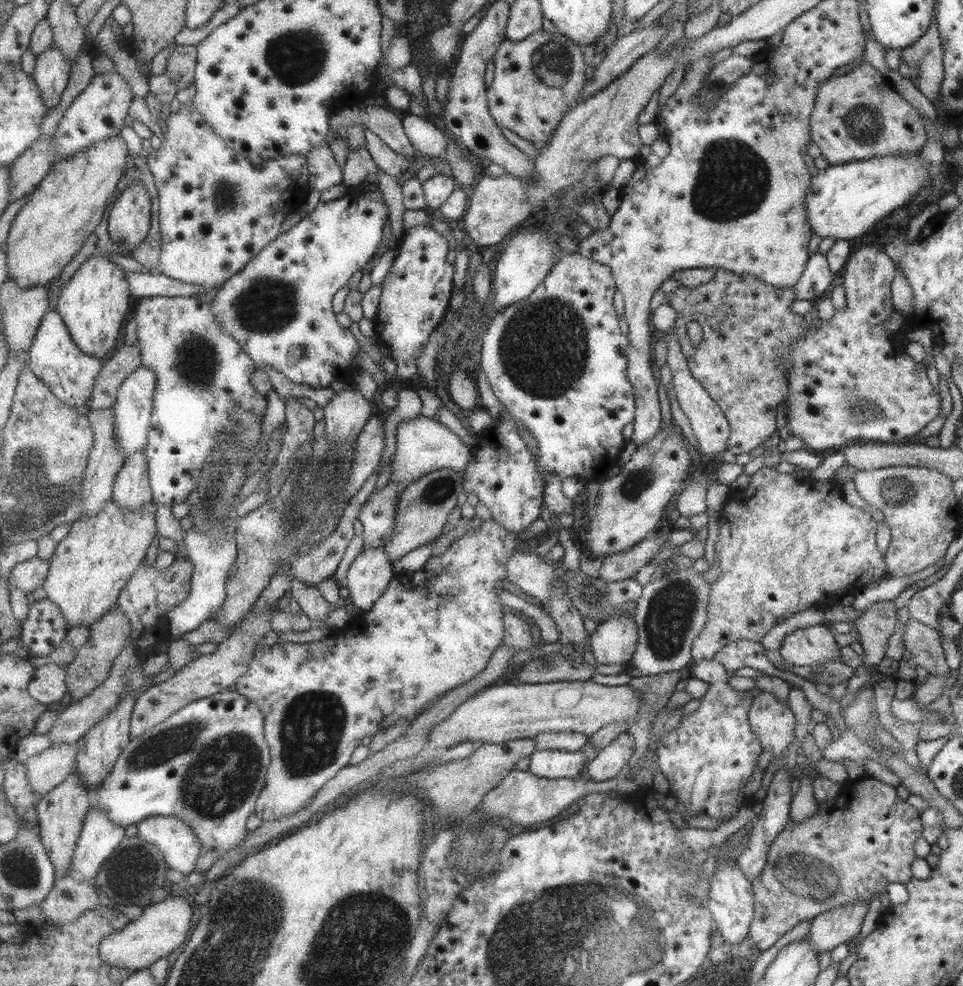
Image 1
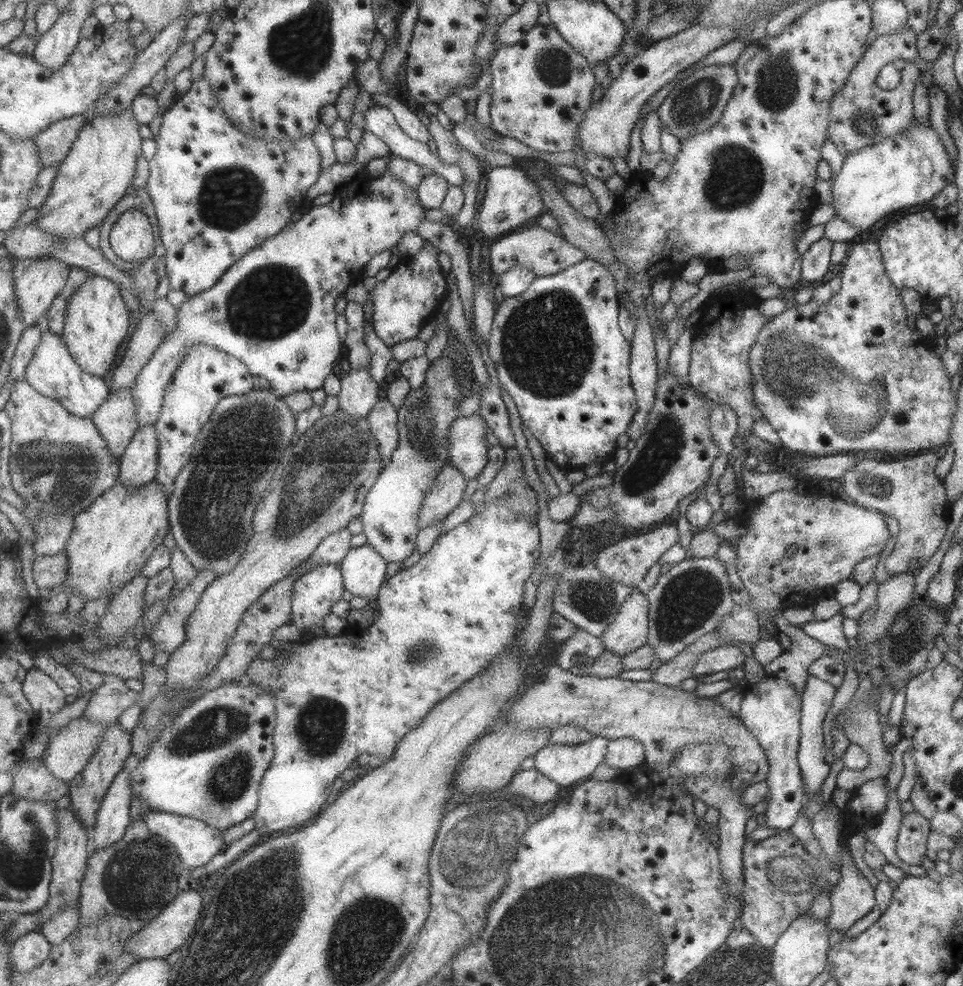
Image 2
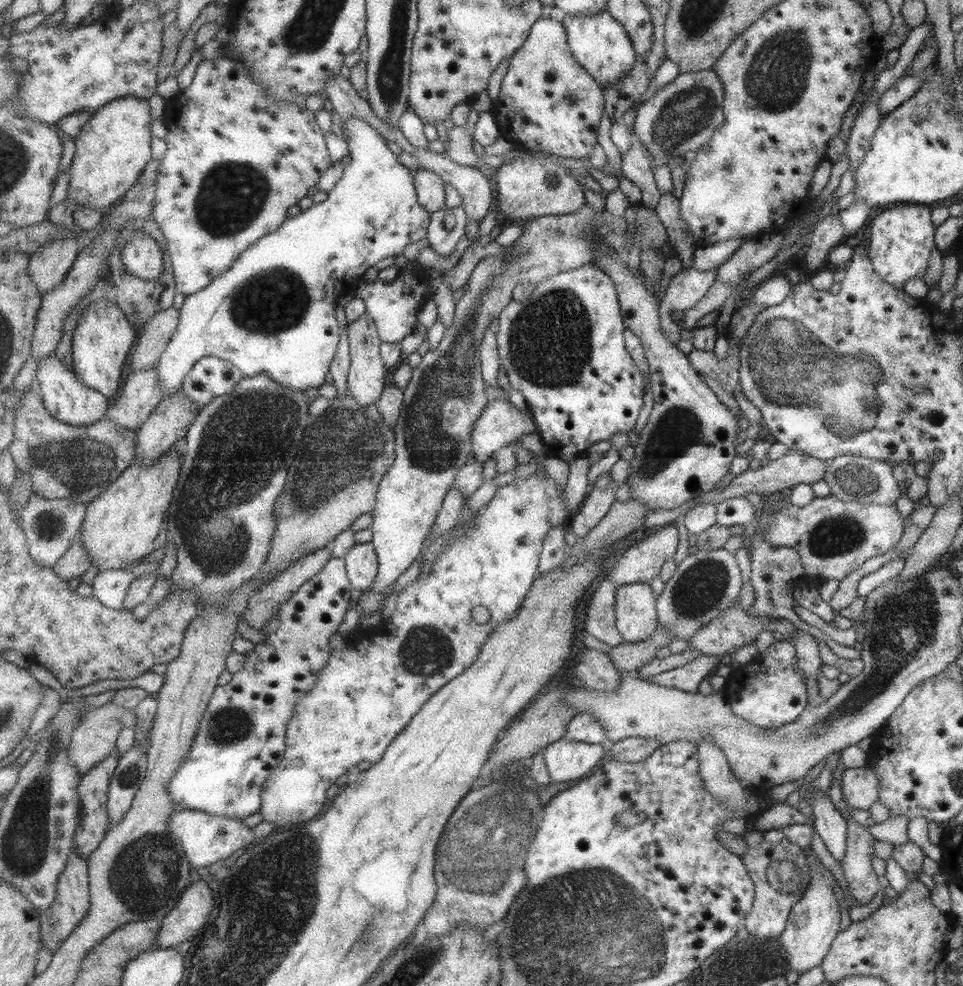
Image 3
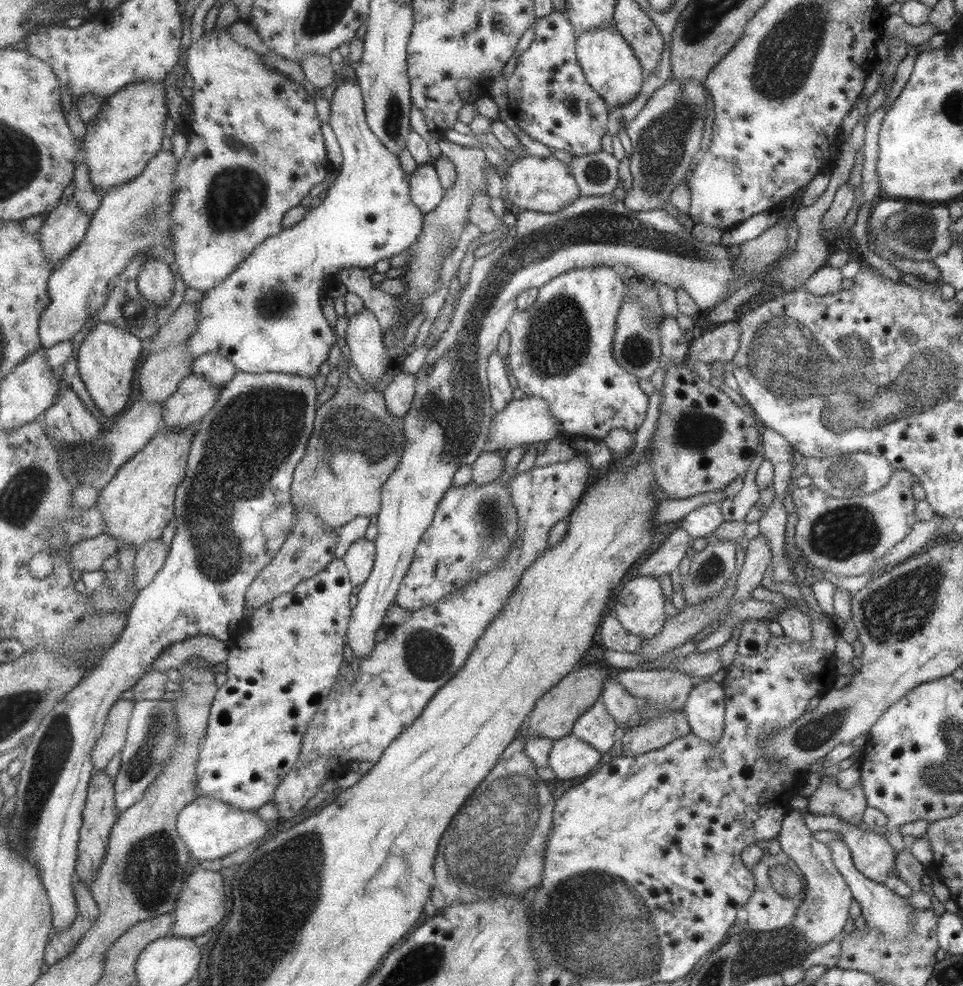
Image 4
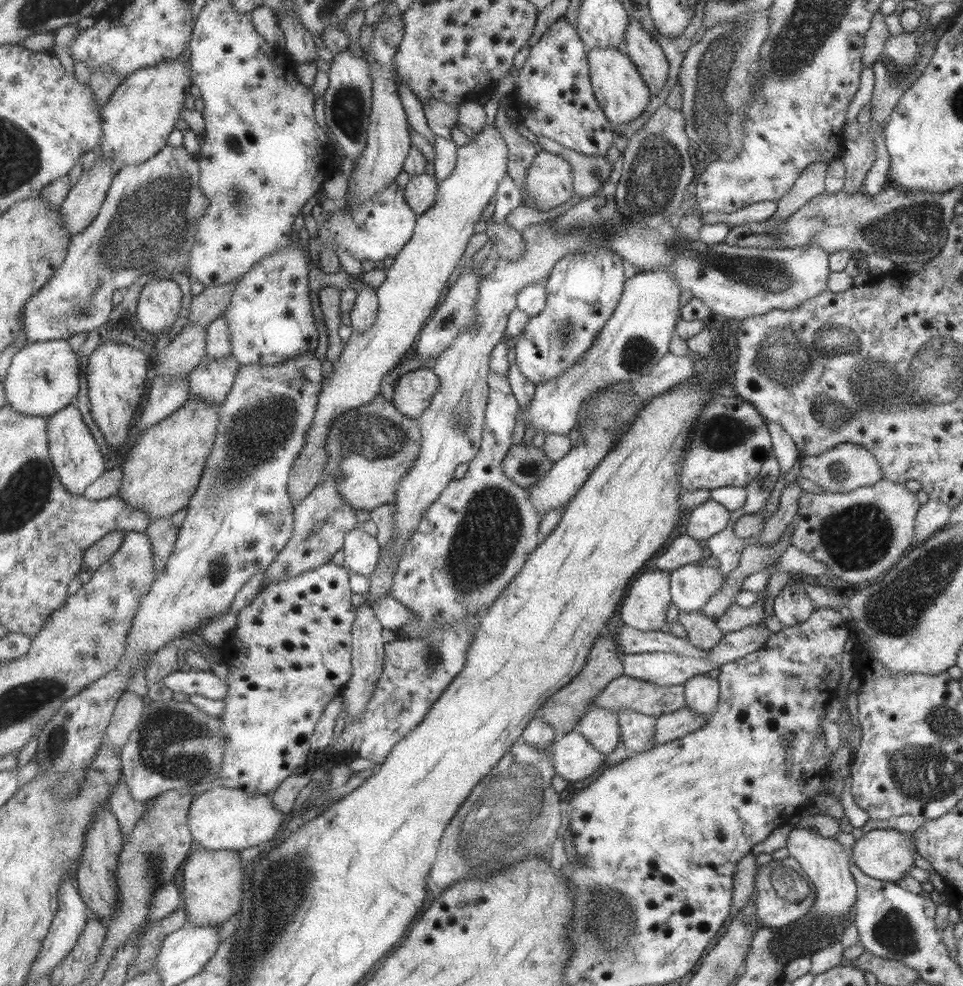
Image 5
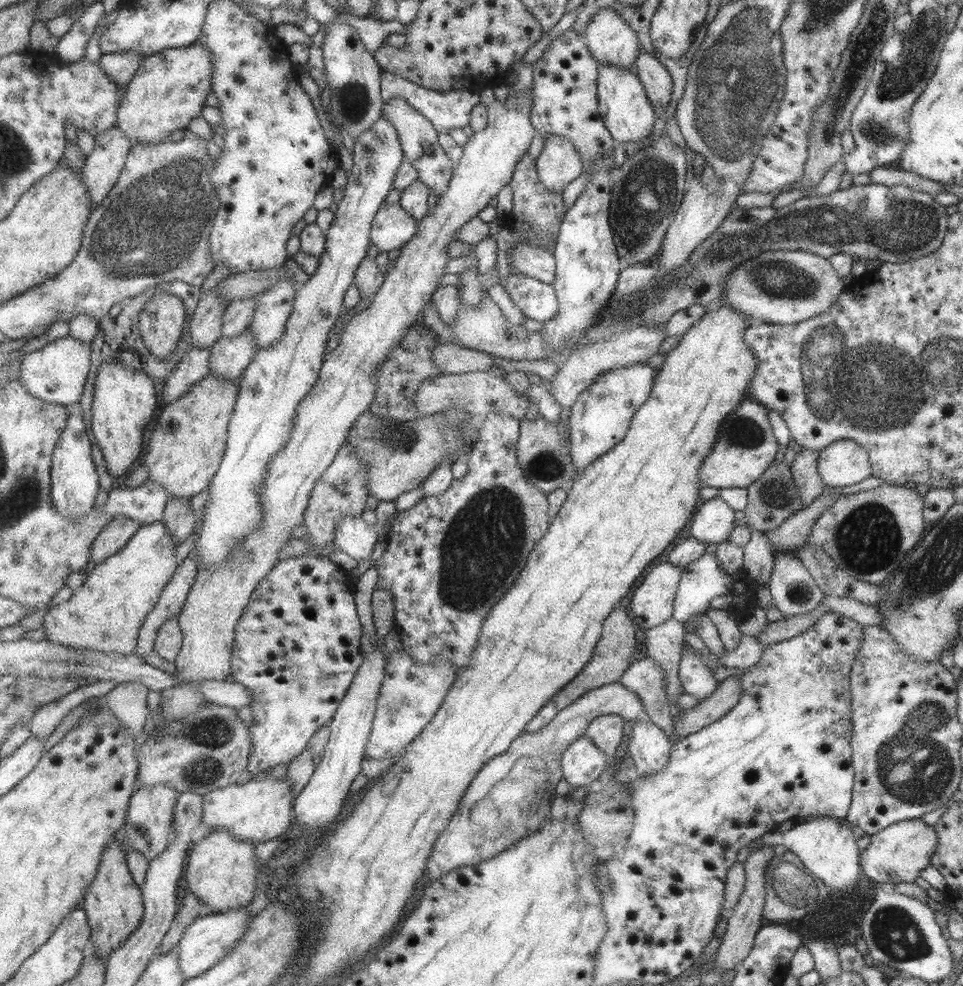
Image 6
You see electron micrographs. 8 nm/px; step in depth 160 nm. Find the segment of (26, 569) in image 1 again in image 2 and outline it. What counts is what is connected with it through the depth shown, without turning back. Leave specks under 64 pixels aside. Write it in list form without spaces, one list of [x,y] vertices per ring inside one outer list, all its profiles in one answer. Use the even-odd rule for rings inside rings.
[[[60,552],[55,556],[35,556],[34,559],[33,578],[42,592],[55,592],[57,586],[64,585],[68,579],[67,553]]]

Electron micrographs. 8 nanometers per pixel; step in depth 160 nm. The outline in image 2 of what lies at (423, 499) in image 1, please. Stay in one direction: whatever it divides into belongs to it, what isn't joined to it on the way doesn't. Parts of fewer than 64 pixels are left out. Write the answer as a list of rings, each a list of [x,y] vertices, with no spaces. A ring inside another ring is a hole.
[[[455,465],[442,468],[440,476],[434,482],[432,491],[425,497],[422,504],[420,528],[428,527],[434,522],[443,521],[447,514],[451,514],[465,496],[467,490],[467,475]]]

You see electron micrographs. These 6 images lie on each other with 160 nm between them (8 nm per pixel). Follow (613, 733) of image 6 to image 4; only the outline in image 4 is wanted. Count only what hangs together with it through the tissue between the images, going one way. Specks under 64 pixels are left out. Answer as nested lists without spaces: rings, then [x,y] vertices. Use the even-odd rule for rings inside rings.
[[[599,696],[597,700],[573,723],[572,735],[579,740],[586,742],[602,755],[606,752],[614,750],[615,738],[613,732],[617,730],[617,723],[612,716],[605,710],[602,698]]]

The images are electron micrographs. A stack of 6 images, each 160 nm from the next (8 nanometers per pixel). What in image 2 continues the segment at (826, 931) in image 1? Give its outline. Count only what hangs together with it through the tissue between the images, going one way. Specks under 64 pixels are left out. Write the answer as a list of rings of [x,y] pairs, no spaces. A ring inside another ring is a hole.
[[[841,856],[840,877],[831,886],[831,912],[825,920],[829,932],[847,931],[875,906],[874,888],[857,869],[854,861]]]

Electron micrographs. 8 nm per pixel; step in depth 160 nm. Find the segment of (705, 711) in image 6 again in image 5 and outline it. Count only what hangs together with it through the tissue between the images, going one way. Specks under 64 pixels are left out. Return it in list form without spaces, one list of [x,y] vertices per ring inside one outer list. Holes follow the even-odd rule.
[[[687,705],[673,712],[661,714],[655,719],[652,746],[675,740],[684,734],[691,733],[703,726],[707,719],[707,715],[699,714]]]

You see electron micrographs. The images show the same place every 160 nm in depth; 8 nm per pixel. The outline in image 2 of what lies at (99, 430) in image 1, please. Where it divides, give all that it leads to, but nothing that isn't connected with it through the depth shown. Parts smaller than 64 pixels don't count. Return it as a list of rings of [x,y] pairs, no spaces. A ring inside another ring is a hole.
[[[125,388],[111,394],[91,418],[107,442],[109,454],[121,459],[140,428],[137,405],[131,389]]]

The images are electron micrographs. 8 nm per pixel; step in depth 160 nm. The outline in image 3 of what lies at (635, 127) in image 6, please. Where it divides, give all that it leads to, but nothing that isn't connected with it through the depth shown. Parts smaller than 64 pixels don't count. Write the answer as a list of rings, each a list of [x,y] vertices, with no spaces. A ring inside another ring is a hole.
[[[606,10],[585,16],[560,15],[560,17],[567,31],[568,46],[571,48],[572,55],[601,89],[603,89],[603,84],[617,82],[628,76],[635,62],[636,52],[625,29],[613,20]]]

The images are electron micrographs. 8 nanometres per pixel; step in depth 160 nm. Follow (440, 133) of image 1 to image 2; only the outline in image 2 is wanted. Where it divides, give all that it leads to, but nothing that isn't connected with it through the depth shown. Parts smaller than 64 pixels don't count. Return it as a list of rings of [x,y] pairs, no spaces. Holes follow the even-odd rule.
[[[373,93],[372,97],[375,98],[377,105],[389,108],[395,114],[401,128],[409,136],[412,136],[415,140],[419,140],[425,144],[429,142],[429,136],[431,136],[433,140],[429,127],[419,120],[419,111],[413,112],[413,110],[411,110],[409,106],[405,106],[399,98],[392,98],[386,93]]]

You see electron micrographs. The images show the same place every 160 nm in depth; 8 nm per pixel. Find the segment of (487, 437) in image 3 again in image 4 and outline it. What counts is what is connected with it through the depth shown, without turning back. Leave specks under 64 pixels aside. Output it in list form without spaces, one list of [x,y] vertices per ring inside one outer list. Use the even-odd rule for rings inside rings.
[[[525,396],[522,399],[509,401],[505,410],[497,412],[497,415],[494,417],[494,426],[489,438],[489,446],[491,446],[491,451],[498,451],[502,448],[509,450],[541,441],[547,443],[558,435],[560,435],[558,420],[556,426],[556,420],[546,400],[536,396]]]

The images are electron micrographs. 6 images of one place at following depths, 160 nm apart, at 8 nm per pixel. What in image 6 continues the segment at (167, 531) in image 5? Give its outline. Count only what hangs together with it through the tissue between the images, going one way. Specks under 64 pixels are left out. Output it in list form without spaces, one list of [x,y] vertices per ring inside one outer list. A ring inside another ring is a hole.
[[[181,497],[170,499],[163,517],[163,521],[173,535],[175,546],[181,545],[195,532],[200,519],[199,514],[192,507],[192,498],[182,499]]]

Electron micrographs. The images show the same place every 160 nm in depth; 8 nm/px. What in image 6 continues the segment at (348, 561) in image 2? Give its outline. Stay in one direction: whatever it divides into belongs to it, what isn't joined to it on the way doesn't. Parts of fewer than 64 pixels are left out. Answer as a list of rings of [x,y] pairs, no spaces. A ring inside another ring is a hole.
[[[343,517],[340,524],[337,525],[334,545],[356,563],[367,560],[370,554],[373,554],[377,542],[379,542],[379,527],[376,524],[367,524],[361,517]]]

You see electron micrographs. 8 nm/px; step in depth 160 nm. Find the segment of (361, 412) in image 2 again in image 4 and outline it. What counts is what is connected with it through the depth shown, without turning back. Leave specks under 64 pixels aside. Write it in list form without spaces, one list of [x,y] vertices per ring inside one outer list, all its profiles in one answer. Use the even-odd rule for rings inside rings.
[[[366,307],[349,320],[345,339],[352,364],[363,380],[374,389],[375,383],[387,374],[392,360],[385,345],[384,330],[377,316]]]

